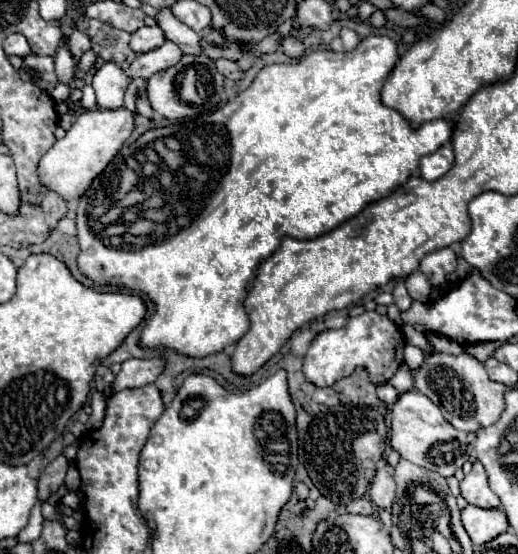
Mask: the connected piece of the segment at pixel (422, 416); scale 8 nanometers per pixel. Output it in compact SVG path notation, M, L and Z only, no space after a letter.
M409 390L399 394L399 400L391 408L391 434L389 434L391 446L409 462L415 462L417 466L435 470L443 476L453 476L457 468L461 468L467 460L467 434L461 430L455 430L439 410L425 394L417 390Z

